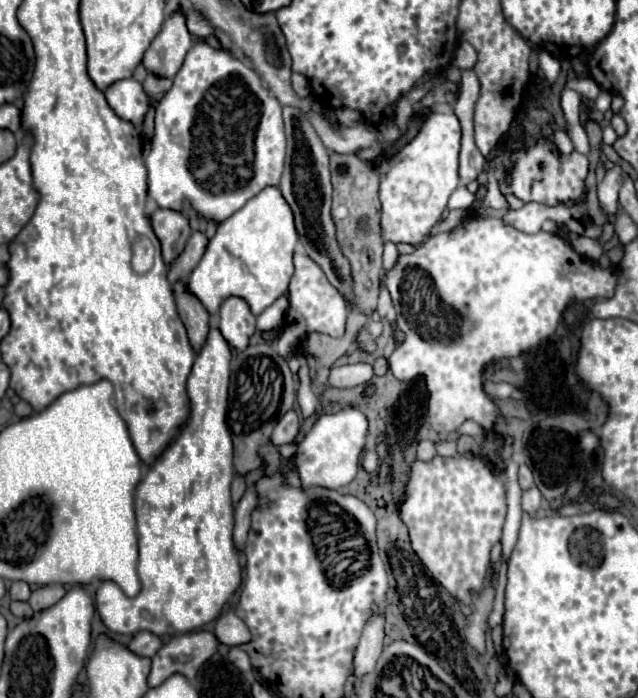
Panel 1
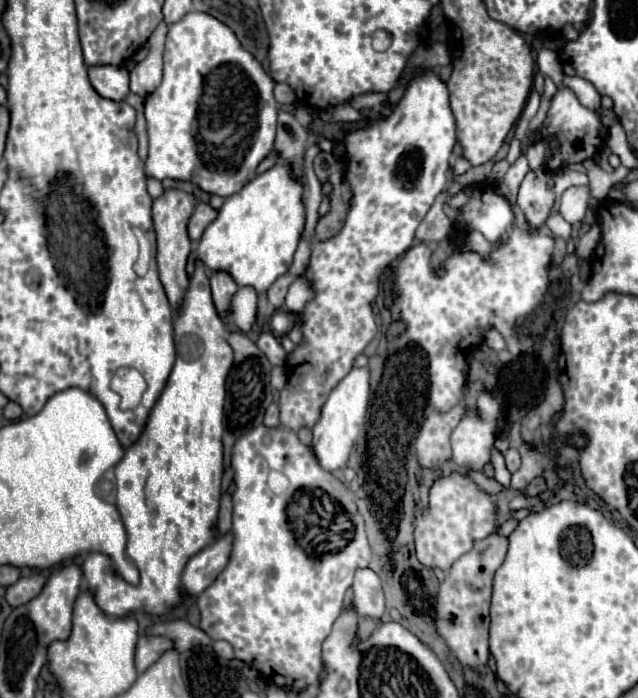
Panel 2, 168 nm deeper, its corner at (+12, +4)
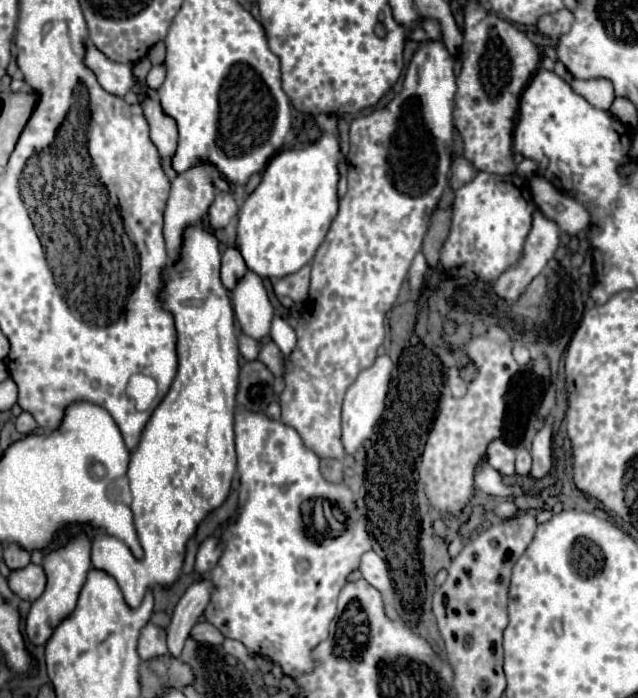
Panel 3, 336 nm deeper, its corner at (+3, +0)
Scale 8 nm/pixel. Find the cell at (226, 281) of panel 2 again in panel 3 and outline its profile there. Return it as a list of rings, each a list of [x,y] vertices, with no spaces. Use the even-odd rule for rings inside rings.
[[[229,246],[223,254],[221,260],[221,282],[227,290],[233,290],[235,284],[245,276],[247,266],[241,258],[241,254],[237,254],[237,250],[233,250],[233,246]]]

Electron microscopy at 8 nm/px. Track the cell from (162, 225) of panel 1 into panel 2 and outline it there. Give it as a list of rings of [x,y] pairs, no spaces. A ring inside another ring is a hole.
[[[166,188],[164,194],[154,200],[154,206],[152,206],[154,230],[156,230],[156,238],[158,238],[158,256],[156,258],[158,258],[160,280],[164,284],[166,296],[168,296],[174,310],[178,310],[178,306],[184,298],[186,286],[188,286],[186,262],[188,262],[188,256],[192,252],[192,242],[188,238],[186,224],[188,224],[188,218],[192,216],[192,212],[194,212],[194,206],[196,206],[194,194],[190,194],[186,190],[178,190],[178,188]]]

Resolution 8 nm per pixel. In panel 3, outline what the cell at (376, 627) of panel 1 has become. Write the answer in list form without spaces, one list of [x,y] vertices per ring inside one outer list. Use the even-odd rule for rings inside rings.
[[[367,552],[361,558],[361,576],[373,586],[377,588],[383,596],[391,590],[391,578],[389,578],[389,570],[387,564],[375,554],[375,552]]]

